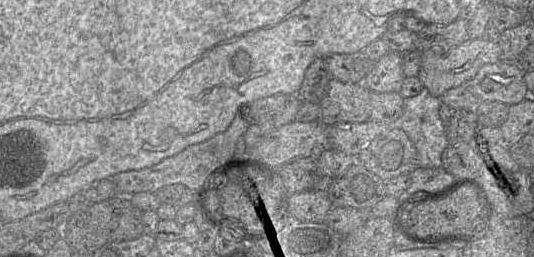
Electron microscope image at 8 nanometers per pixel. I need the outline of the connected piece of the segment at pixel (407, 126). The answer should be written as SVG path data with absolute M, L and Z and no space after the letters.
M423 88L418 95L404 99L403 112L395 122L395 127L403 130L414 144L418 153L418 167L441 167L442 154L448 148L446 123L439 116L441 105L441 97L433 96Z

